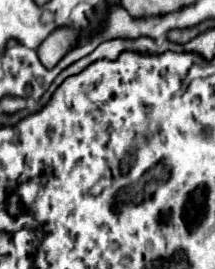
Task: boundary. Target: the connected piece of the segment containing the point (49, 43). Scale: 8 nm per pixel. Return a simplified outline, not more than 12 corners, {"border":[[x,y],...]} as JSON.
{"border":[[60,26],[42,42],[38,58],[46,68],[76,44],[78,32]]}

